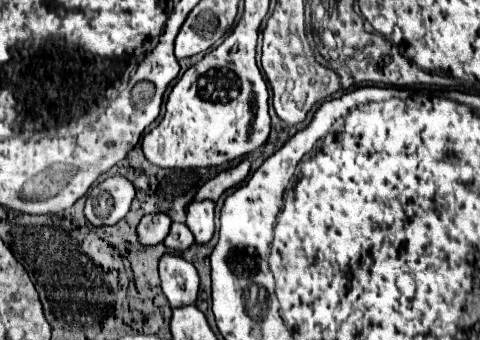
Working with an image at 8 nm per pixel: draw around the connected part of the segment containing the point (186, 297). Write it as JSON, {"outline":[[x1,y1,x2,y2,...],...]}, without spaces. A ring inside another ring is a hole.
{"outline":[[166,254,160,260,162,292,166,294,170,308,182,308,184,304,194,304,198,298,198,272,196,268,176,254]]}

